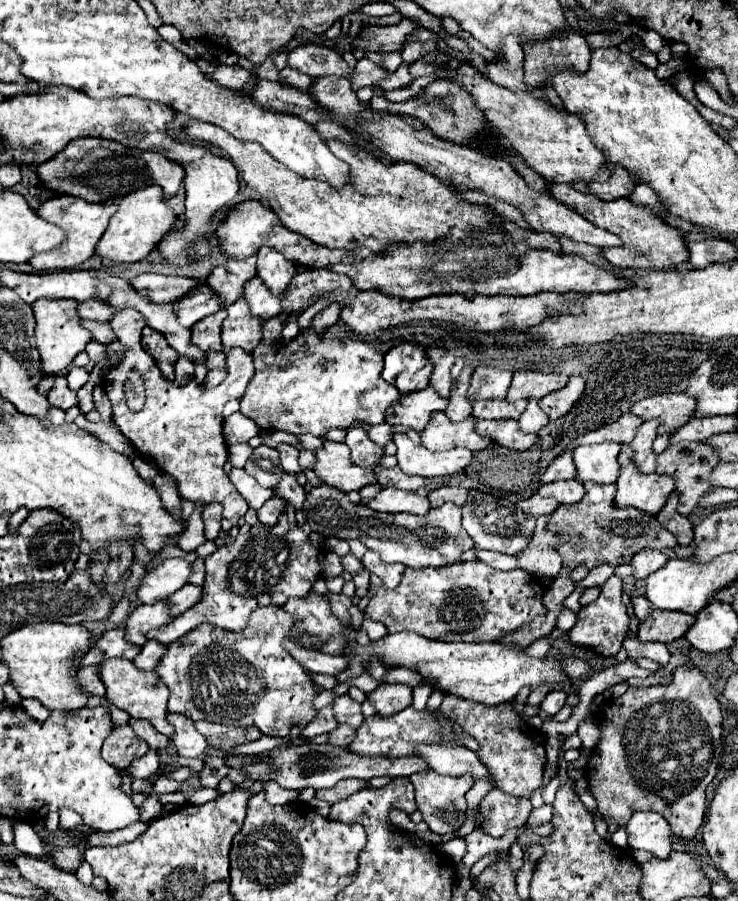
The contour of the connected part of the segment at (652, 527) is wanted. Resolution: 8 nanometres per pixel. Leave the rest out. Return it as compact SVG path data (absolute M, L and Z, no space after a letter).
M585 483L585 487L587 491L581 503L559 505L547 521L547 531L555 535L555 545L557 553L563 559L563 567L577 569L579 565L585 565L587 569L593 569L603 563L617 567L629 563L641 549L663 549L677 545L673 533L661 527L653 515L647 515L633 507L619 509L613 501L615 485Z

